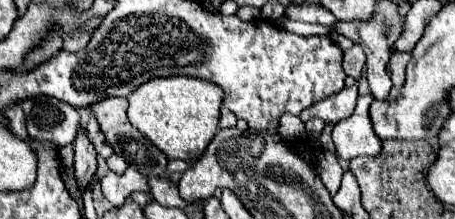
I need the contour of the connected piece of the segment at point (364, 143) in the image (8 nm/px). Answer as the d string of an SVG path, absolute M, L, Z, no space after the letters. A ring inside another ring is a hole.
M360 95L354 115L340 121L332 131L336 153L346 161L358 155L378 155L382 149L382 141L372 131L368 117L368 107L372 101L372 95Z

